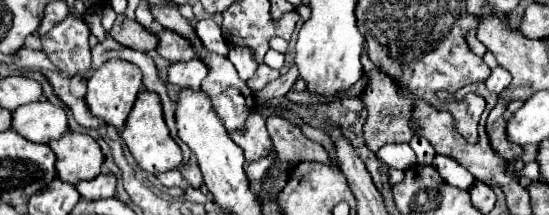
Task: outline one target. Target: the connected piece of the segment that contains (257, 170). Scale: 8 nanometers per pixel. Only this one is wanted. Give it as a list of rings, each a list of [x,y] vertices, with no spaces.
[[[270,152],[270,156],[264,156],[260,160],[254,160],[248,164],[246,172],[248,172],[248,178],[250,178],[250,188],[254,192],[260,192],[260,178],[268,172],[268,164],[272,164],[272,156],[278,158],[276,152]]]

